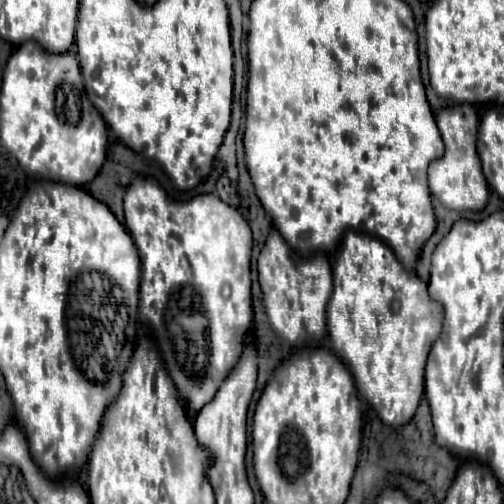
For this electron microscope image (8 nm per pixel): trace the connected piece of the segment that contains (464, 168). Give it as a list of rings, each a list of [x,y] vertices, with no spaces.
[[[454,105],[442,109],[436,115],[436,123],[440,135],[446,145],[446,153],[430,163],[428,179],[430,179],[430,193],[446,207],[456,211],[482,211],[490,199],[490,191],[486,179],[482,175],[480,159],[476,153],[476,139],[478,139],[478,115],[472,105]]]

